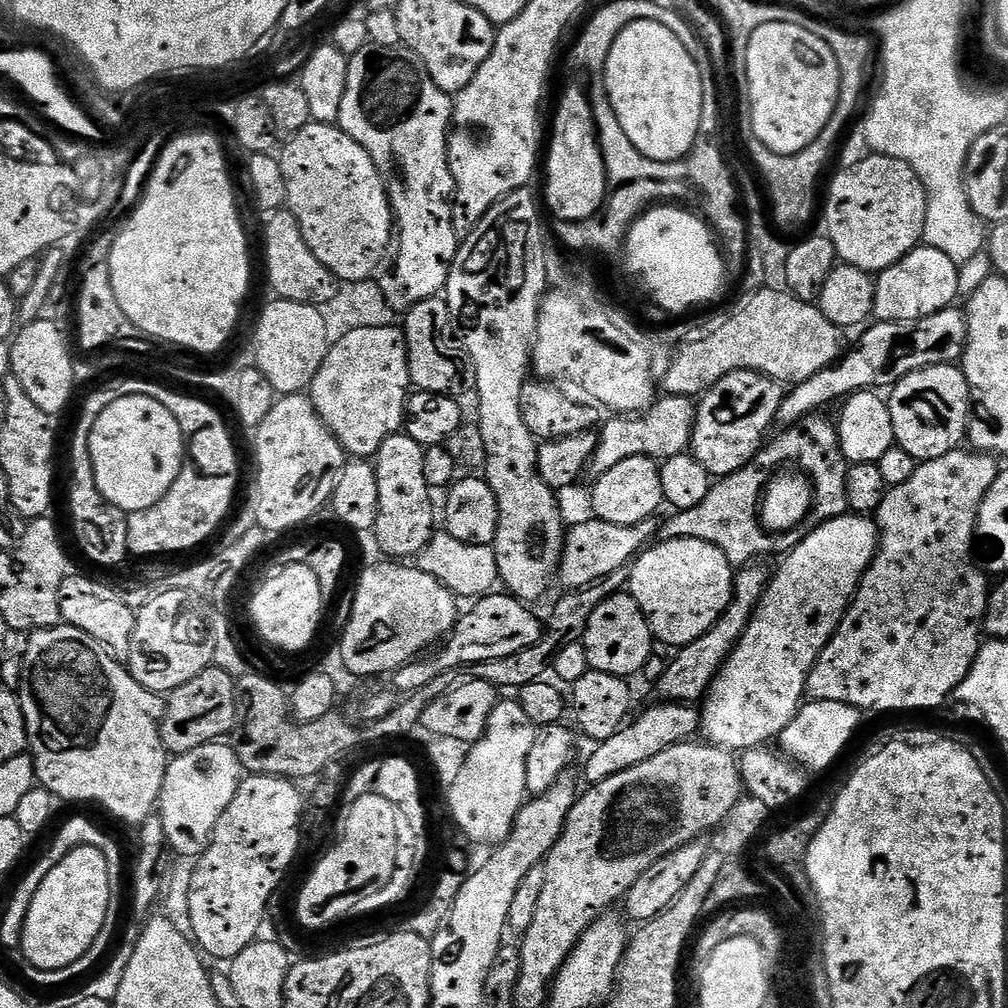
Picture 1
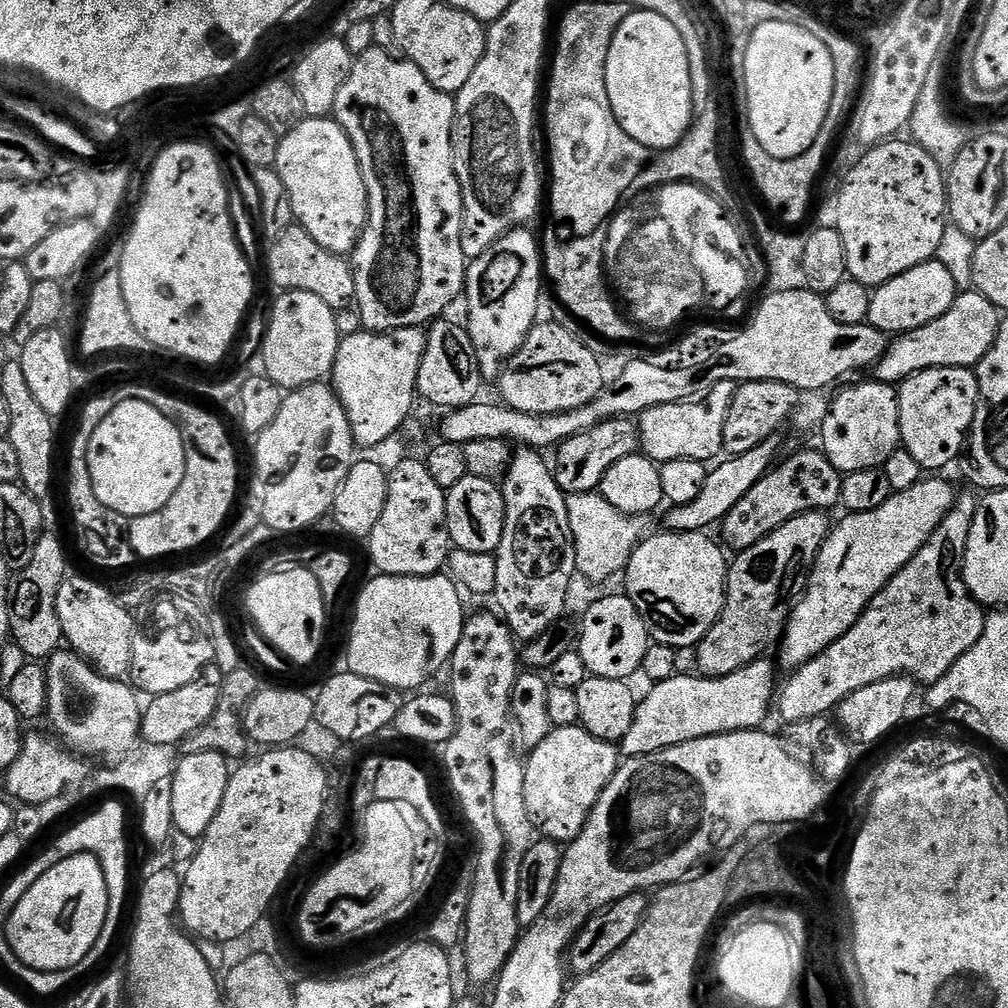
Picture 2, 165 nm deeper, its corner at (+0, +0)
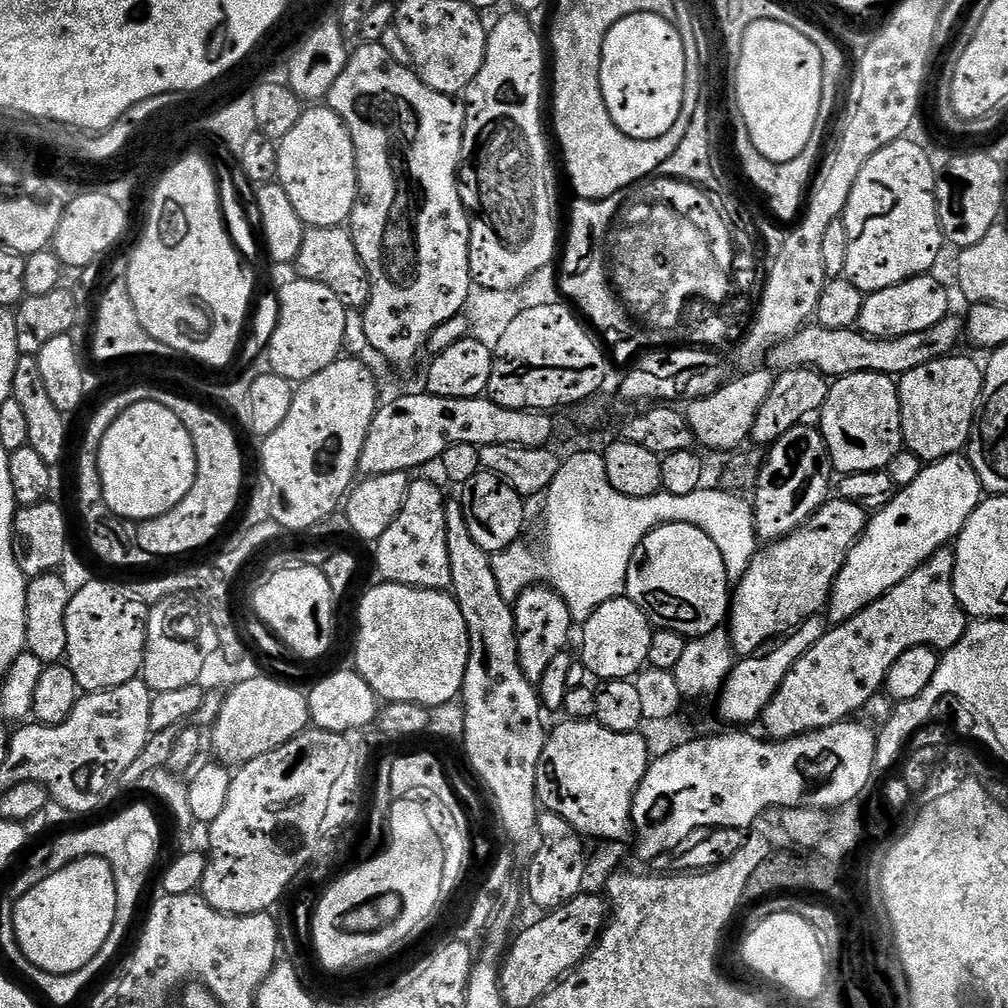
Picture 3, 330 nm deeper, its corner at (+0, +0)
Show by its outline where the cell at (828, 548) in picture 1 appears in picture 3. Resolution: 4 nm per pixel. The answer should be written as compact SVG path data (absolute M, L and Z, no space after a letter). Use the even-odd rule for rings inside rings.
M967 455L944 456L941 460L931 461L922 470L922 474L918 474L915 482L910 482L910 486L897 491L896 497L885 508L877 508L871 513L864 533L856 539L856 545L850 550L832 587L832 597L828 600L826 609L831 623L842 624L845 620L854 618L854 614L866 610L866 606L885 596L890 589L898 586L898 582L918 570L918 566L922 566L922 562L929 560L937 550L955 541L981 499L982 485Z

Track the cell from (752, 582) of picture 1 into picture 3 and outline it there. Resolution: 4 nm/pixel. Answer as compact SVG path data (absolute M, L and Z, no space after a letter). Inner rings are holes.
M829 498L809 518L803 528L790 533L789 536L784 536L781 540L765 543L757 551L746 574L735 585L730 596L730 615L726 621L726 627L732 638L733 653L742 658L759 653L765 647L763 644L767 640L775 641L777 638L783 638L788 633L796 631L803 620L821 615L828 607L828 600L832 597L832 587L850 550L856 545L856 539L864 533L864 527L868 524L869 519L869 509L858 506L849 500Z

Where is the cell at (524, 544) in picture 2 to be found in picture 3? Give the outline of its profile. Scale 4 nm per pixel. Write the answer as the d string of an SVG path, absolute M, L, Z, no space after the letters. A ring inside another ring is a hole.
M541 583L533 584L531 588L515 597L514 611L520 669L525 678L538 682L546 674L550 662L554 662L554 658L558 658L558 654L569 647L568 635L574 627L572 615L564 599L552 588Z

